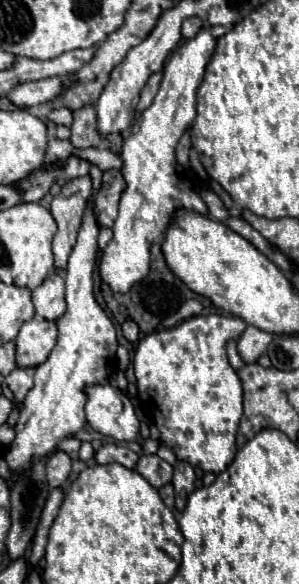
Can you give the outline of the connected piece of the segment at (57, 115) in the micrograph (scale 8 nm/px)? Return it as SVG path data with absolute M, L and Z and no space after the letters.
M54 107L50 113L48 113L48 119L54 121L56 125L64 125L64 127L70 127L72 125L72 113L64 107Z

